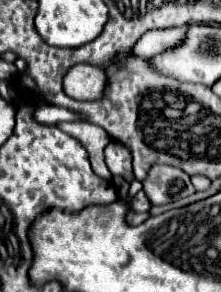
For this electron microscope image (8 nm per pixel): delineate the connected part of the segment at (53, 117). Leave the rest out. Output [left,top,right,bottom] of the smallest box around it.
[35,106,85,124]

